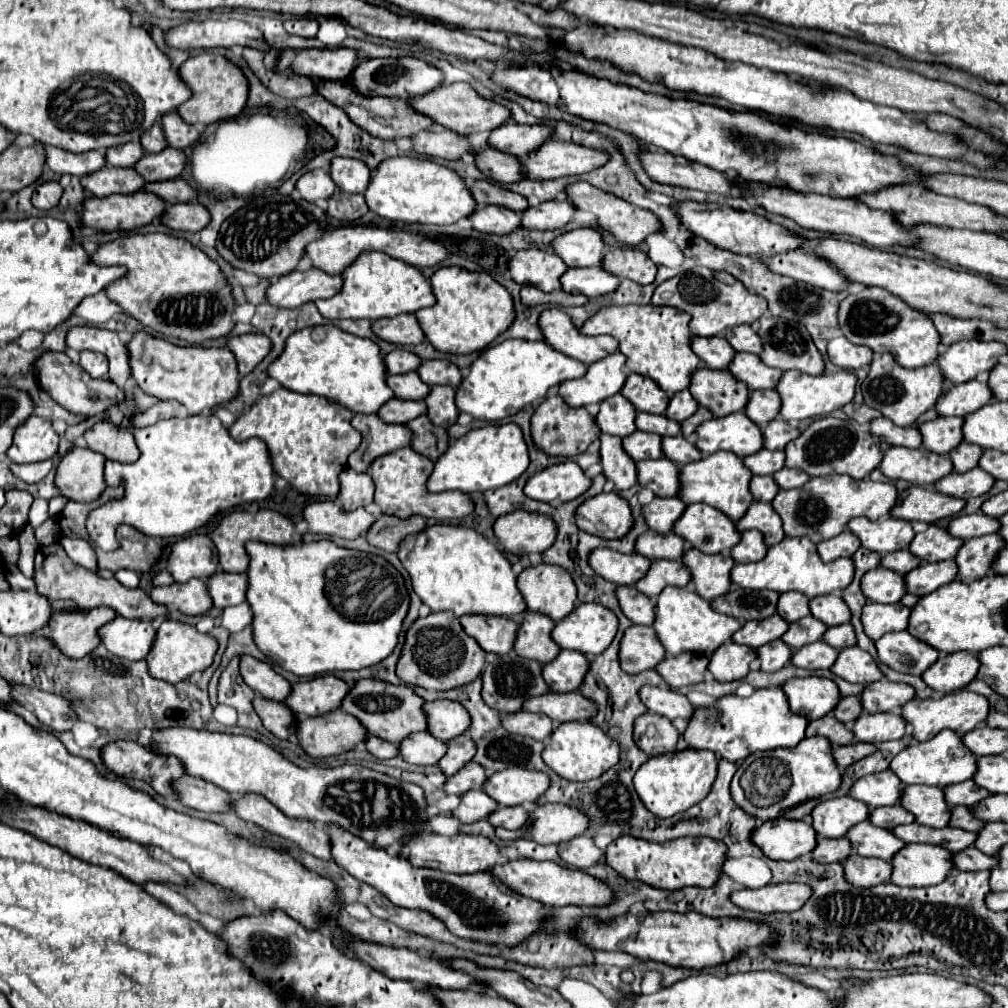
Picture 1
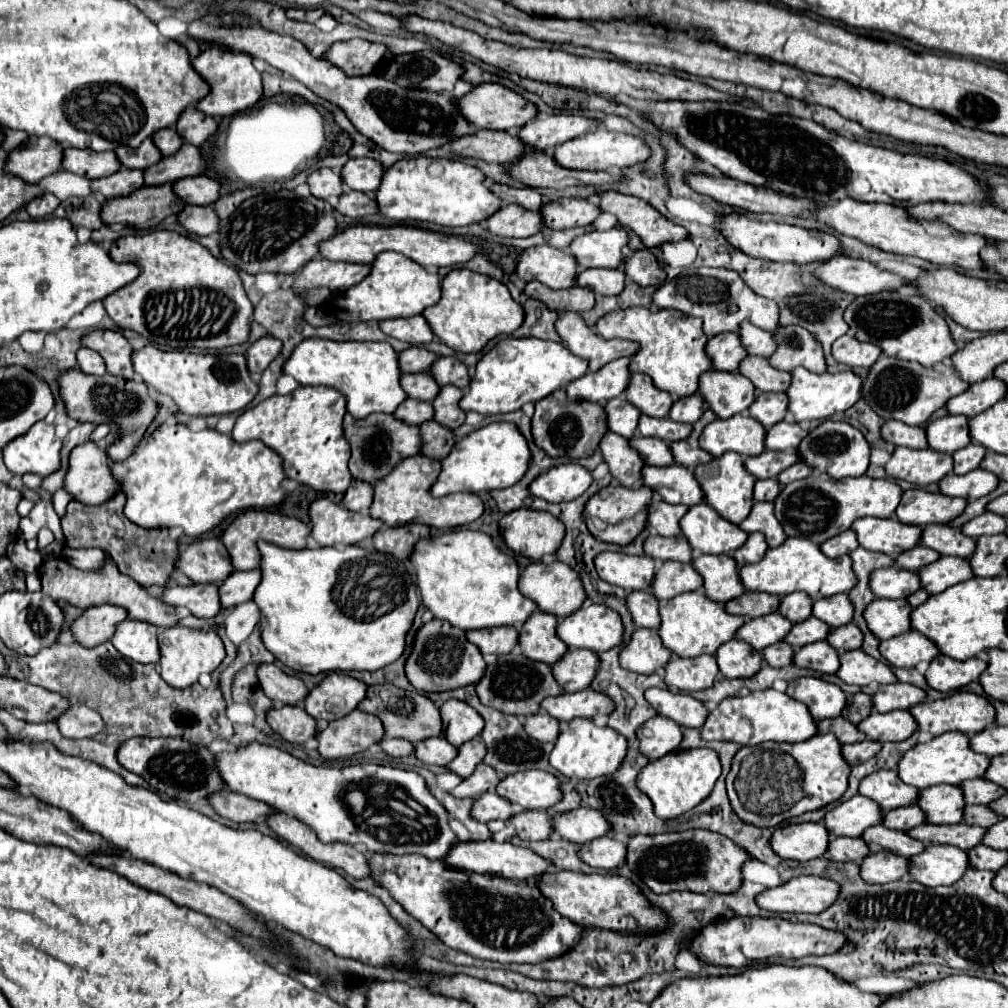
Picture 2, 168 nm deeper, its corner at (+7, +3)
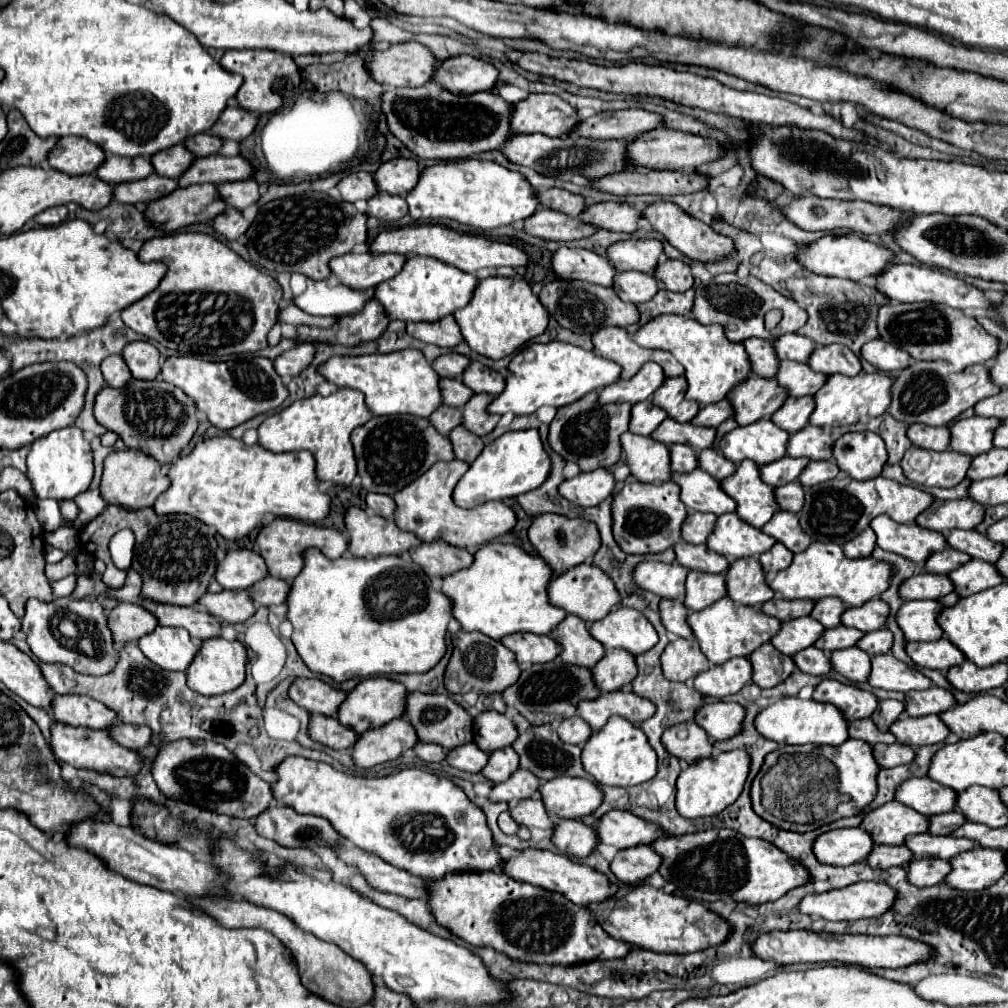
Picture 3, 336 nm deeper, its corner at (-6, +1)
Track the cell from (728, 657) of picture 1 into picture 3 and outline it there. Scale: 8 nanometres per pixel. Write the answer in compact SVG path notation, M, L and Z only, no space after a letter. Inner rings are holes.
M763 644L759 650L755 650L751 654L751 662L753 662L753 684L761 688L773 688L781 684L795 670L793 658L781 654L773 644Z

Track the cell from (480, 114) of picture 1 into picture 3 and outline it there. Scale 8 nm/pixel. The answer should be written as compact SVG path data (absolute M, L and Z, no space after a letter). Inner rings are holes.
M531 94L527 100L517 102L513 108L513 114L511 114L511 128L513 128L513 132L519 132L519 134L541 132L541 134L553 136L553 138L567 136L577 128L579 122L581 122L581 118L579 118L577 110L555 94Z

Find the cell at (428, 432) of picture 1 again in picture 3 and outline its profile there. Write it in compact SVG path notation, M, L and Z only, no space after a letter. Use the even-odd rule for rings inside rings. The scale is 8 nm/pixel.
M457 426L451 434L449 434L451 442L453 442L453 450L455 450L455 456L463 462L473 462L479 452L483 452L485 448L485 442L481 436L469 432L467 428L463 426Z

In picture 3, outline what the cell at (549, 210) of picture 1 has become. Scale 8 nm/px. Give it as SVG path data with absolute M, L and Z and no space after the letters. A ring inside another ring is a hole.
M601 202L601 204L591 204L581 218L589 224L595 224L603 230L613 230L613 232L627 232L633 234L639 230L639 218L643 214L635 208L631 208L627 202Z

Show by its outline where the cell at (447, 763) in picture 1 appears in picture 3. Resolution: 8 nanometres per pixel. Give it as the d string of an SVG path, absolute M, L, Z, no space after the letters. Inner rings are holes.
M501 748L491 752L489 764L483 768L483 776L491 782L503 782L519 768L519 754L513 748Z

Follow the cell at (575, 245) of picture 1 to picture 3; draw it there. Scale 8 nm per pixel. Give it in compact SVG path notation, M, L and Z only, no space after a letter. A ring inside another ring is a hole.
M639 238L617 242L607 250L611 264L619 272L637 270L645 274L655 272L661 254L663 254L663 244L659 240L639 240Z

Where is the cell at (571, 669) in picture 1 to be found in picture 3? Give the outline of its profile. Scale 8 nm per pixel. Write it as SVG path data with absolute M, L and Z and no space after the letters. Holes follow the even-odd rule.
M607 650L605 658L591 670L601 692L617 692L637 676L635 656L625 650Z

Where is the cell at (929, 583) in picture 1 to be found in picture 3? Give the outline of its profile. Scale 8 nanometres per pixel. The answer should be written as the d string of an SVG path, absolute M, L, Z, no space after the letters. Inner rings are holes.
M973 558L971 562L967 562L967 564L959 566L957 570L953 570L949 574L949 578L953 580L955 592L961 598L977 594L977 592L987 590L987 588L993 588L999 582L1003 582L1003 576L999 574L995 564L989 564L989 562L977 560L977 558Z

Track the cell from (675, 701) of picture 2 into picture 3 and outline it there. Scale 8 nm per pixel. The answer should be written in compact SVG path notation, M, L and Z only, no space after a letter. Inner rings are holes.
M715 702L703 706L697 712L695 722L709 734L713 742L719 742L719 740L729 740L731 736L737 736L741 732L745 714L747 712L741 704Z

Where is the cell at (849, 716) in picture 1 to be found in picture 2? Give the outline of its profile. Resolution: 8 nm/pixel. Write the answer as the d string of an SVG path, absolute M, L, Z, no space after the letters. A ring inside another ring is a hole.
M858 692L858 694L848 698L848 704L846 704L846 710L842 712L842 716L846 720L850 720L852 724L858 724L870 712L872 712L872 698L868 694Z

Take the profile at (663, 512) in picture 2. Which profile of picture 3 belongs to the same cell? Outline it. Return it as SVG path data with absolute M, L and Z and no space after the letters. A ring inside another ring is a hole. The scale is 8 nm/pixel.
M691 512L683 524L683 540L689 544L707 544L707 536L711 536L715 520L715 514Z

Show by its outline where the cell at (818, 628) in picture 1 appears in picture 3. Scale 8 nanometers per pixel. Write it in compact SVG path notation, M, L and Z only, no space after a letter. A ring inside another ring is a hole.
M837 626L827 630L819 640L817 640L817 648L821 648L823 652L831 654L835 650L843 650L843 648L851 648L857 646L857 640L863 638L865 632L859 632L855 628L847 628L847 626Z

